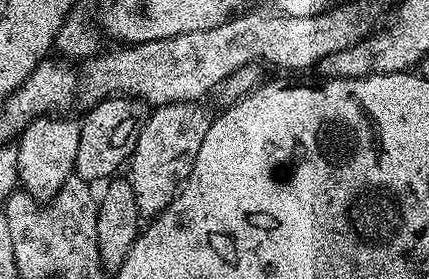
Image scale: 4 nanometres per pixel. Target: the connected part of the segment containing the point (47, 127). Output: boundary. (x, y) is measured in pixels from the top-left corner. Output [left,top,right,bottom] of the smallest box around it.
[16,114,80,201]

